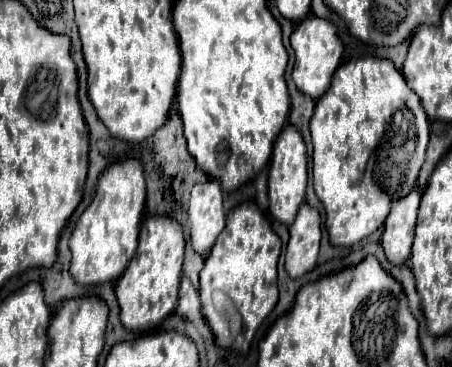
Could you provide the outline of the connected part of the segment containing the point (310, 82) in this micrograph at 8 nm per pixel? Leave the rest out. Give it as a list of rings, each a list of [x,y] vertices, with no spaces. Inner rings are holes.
[[[307,16],[305,20],[301,20],[297,24],[297,28],[291,34],[291,48],[295,50],[295,68],[293,68],[293,82],[297,84],[297,88],[311,96],[311,98],[321,98],[325,94],[325,90],[329,90],[331,86],[331,78],[341,62],[341,54],[343,54],[343,44],[341,38],[335,30],[335,26],[329,20],[323,20],[319,16]]]

